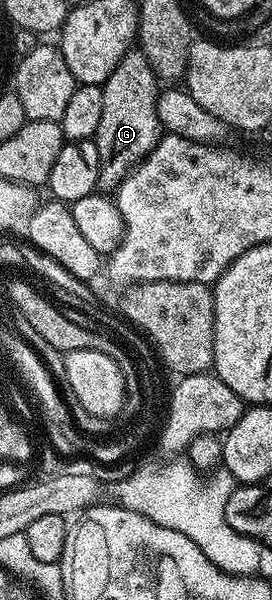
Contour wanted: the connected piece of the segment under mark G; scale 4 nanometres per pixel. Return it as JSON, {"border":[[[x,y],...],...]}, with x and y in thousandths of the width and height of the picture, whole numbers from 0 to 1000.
{"border":[[[482,83],[441,97],[441,110],[371,142],[379,182],[364,208],[338,228],[368,257],[368,297],[360,313],[404,323],[533,267],[603,225],[581,195],[588,132],[544,97],[515,83]]]}

